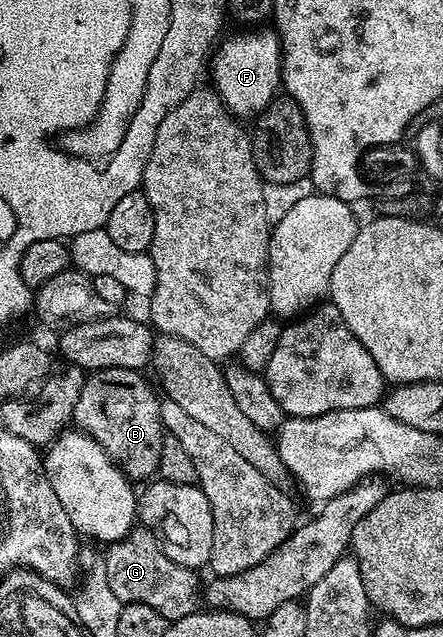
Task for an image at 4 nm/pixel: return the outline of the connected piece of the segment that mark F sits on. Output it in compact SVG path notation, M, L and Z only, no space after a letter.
M244 29L241 35L232 35L229 39L221 38L210 59L212 79L216 82L214 90L220 96L224 106L236 117L259 115L272 102L282 83L280 36L272 29L268 29L268 31L252 30L256 29Z

